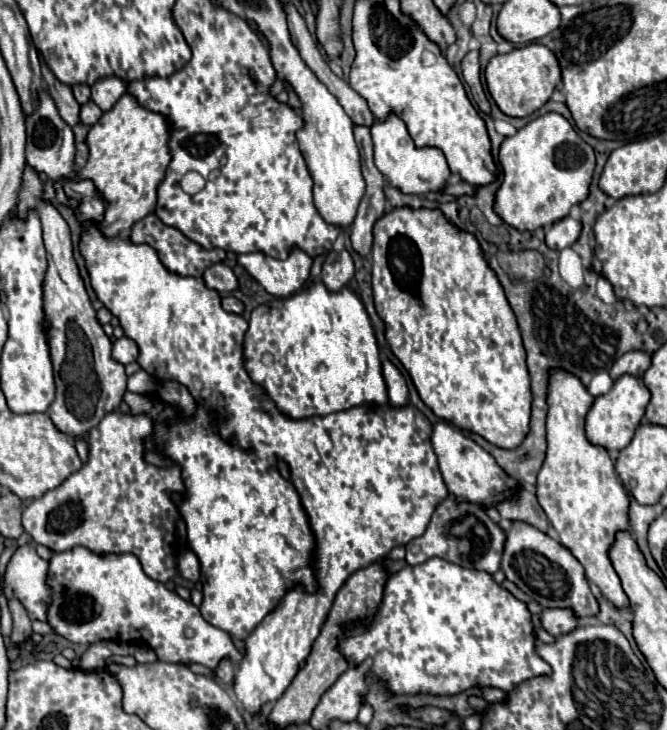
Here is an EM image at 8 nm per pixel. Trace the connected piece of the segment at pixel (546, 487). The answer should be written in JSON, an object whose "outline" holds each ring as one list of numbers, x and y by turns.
{"outline":[[554,370,548,386,548,452,538,474,536,496,546,512,550,524,558,532,560,542,572,550,582,562,586,576,594,582,602,596,610,600,618,610,630,610,628,596,622,590,620,578,608,558,608,550,620,530,630,530,628,522,628,492,620,484,614,464,608,452,588,442,584,434,584,418,592,408,594,398,582,386,582,382,564,372]]}

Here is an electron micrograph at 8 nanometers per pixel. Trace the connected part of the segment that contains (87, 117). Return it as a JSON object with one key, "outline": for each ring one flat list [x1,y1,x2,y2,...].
{"outline":[[92,100,82,104,82,108,80,108,80,122,82,124,92,126,92,124,96,124,100,120,100,116,102,116,102,110]]}

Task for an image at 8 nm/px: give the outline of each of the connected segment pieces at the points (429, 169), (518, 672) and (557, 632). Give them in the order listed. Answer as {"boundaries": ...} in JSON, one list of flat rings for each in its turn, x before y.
{"boundaries":[[[388,114,386,120,374,118,370,126,370,134,374,140,374,162,378,170,390,180,392,186,402,190,404,194,424,194,424,192,436,192,440,186,444,186,450,178,450,168,444,158,444,152,434,146,418,148,414,146,406,124,396,116]],[[432,558,424,564,406,566,392,574,386,582,384,600,372,624,352,628,340,640,340,650,352,664,360,664,368,656,374,658,376,664,372,664,372,674,386,680,392,692,456,694,472,686,494,686,510,692,528,678,550,674,550,666,534,652,536,642,526,604,500,588,488,572,468,570,442,558]],[[554,608,554,610,542,610,540,624,542,624,542,628,548,634,558,638,558,636,564,636,564,634,572,632,578,626,578,620,572,614,572,610,568,610,568,608,564,608,564,610]]]}

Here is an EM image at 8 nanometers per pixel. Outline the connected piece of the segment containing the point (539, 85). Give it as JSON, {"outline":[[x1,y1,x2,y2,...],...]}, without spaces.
{"outline":[[528,44,522,48,514,48,508,54,494,56,488,62,484,76,486,76,488,92,498,104,498,108,506,116,514,116,514,118,530,116,540,106,544,106,562,80,556,56,542,44]]}

